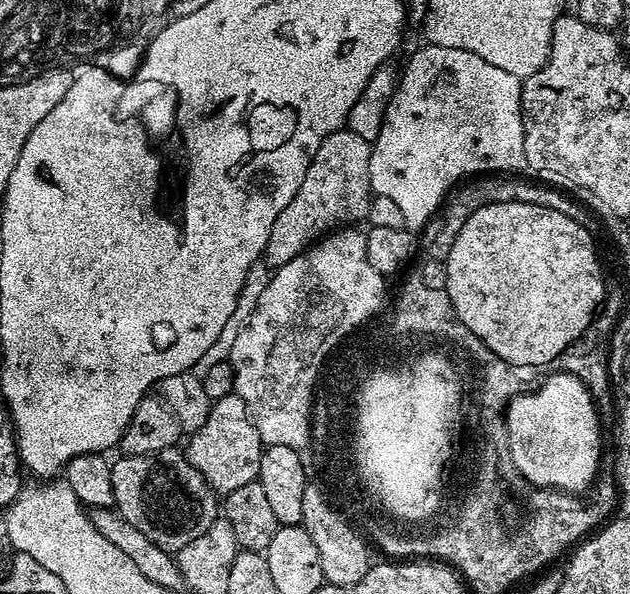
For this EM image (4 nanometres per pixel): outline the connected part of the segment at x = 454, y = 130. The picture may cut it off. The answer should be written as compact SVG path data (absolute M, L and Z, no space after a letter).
M422 44L407 60L402 74L400 70L380 132L371 145L368 164L371 191L388 196L388 200L399 206L407 230L421 231L437 214L452 187L467 176L527 169L522 129L522 83L523 79L512 76L512 72L504 72L504 68L488 64L488 60L476 56L476 52L464 52L464 48Z

